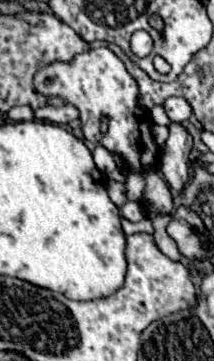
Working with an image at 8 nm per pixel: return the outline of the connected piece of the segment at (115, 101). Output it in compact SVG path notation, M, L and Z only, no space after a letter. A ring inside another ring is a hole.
M99 47L99 49L85 51L81 55L75 55L71 61L49 63L35 73L33 85L41 95L63 97L67 103L77 107L85 139L91 143L103 145L107 151L111 151L115 155L121 155L127 169L133 169L143 175L143 179L145 179L145 191L143 191L145 199L141 201L143 209L151 207L159 215L171 213L173 197L171 197L167 181L159 173L161 149L153 137L151 113L139 105L137 81L129 75L123 61L111 49ZM49 77L53 79L51 85L45 83ZM101 115L111 117L111 125L109 125L107 133L101 133L101 129L99 129Z

